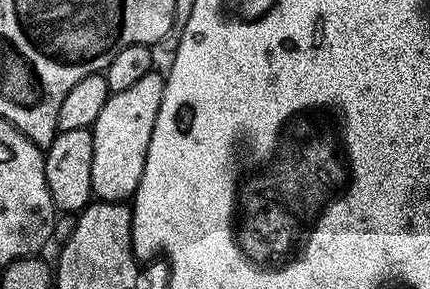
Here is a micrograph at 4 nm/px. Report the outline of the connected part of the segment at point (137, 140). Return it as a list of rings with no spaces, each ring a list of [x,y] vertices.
[[[151,70],[130,89],[111,92],[108,102],[104,102],[104,110],[100,110],[92,129],[92,193],[99,201],[129,201],[140,186],[165,85],[163,73]]]

